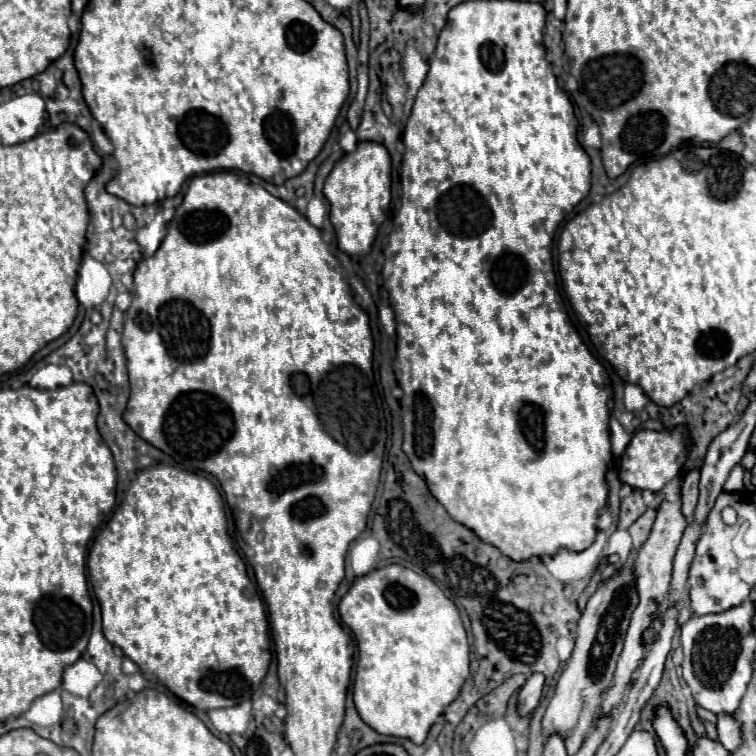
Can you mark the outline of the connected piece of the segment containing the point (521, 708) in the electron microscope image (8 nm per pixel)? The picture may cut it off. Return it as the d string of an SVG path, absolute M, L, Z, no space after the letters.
M534 673L526 681L526 685L522 687L522 691L518 695L518 713L522 717L532 715L532 711L538 707L540 697L542 697L542 685L544 685L544 675L542 673Z

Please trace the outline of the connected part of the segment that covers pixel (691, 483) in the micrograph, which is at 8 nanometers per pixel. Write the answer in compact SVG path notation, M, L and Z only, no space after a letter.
M700 467L688 471L688 475L684 477L682 483L682 513L686 515L686 519L692 519L696 503L698 503L698 481L700 481Z

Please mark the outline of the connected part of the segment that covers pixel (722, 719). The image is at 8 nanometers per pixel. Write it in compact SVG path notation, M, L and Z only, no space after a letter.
M730 713L718 715L718 741L728 749L734 751L742 745L742 725L740 721Z

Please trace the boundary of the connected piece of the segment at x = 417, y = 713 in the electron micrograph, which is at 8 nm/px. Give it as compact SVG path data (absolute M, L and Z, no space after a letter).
M388 565L362 575L340 599L340 619L352 629L358 643L358 665L354 679L354 705L366 725L382 735L404 737L424 743L432 723L458 697L470 673L468 637L456 605L430 579L402 565Z

